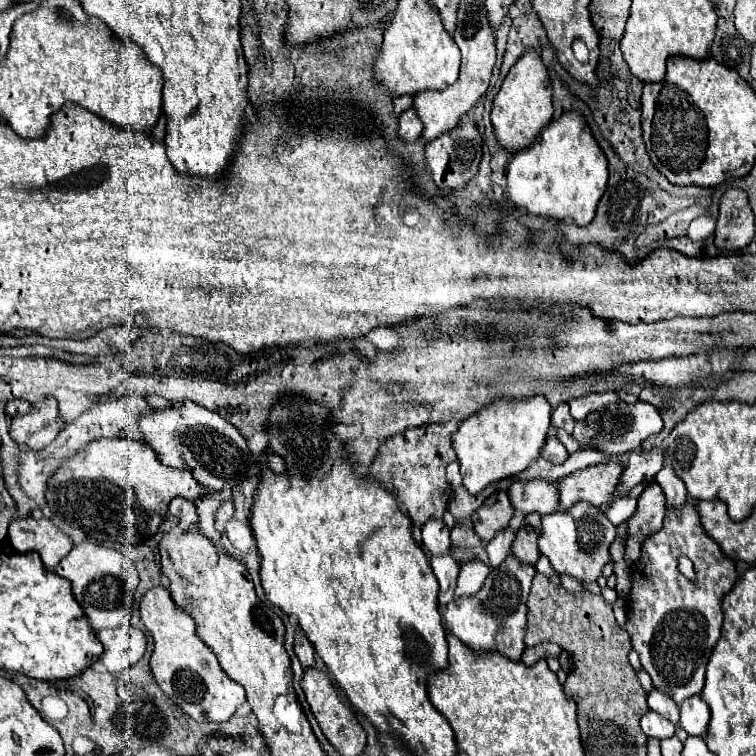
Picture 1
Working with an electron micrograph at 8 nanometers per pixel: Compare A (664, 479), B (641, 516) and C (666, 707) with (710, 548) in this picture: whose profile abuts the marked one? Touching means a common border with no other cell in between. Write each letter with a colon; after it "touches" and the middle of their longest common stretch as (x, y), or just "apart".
A: touches (679, 507)
B: touches (649, 536)
C: touches (667, 695)

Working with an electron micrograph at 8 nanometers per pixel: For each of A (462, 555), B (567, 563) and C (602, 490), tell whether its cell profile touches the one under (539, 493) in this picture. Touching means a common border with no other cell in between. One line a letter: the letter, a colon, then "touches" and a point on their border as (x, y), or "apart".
A: apart
B: touches (549, 513)
C: touches (558, 495)

